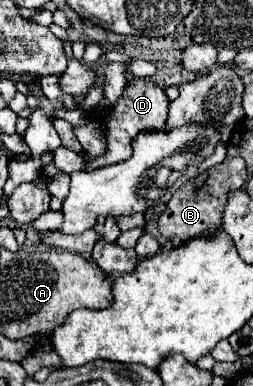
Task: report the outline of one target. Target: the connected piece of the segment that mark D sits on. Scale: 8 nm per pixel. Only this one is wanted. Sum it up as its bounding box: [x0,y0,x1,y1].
[86,78,170,170]

